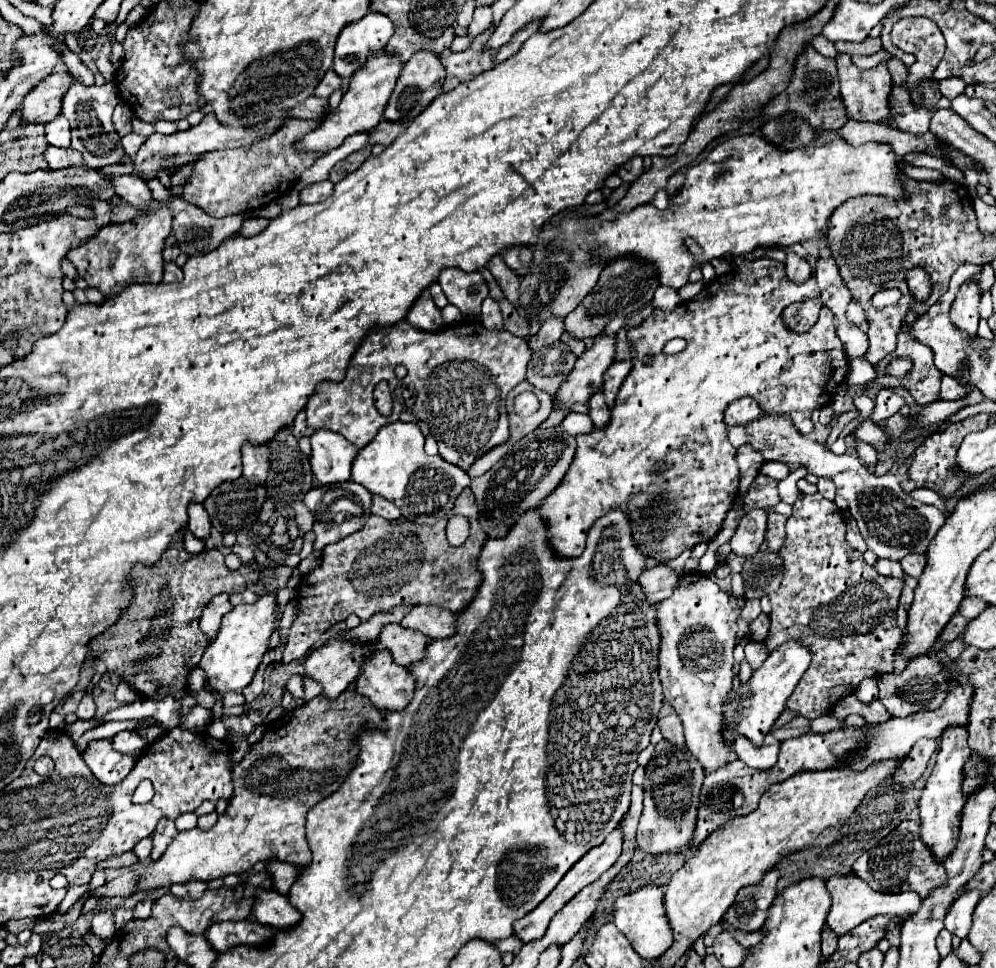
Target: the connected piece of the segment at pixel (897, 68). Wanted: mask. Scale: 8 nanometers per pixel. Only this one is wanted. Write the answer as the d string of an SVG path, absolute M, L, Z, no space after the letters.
M892 58L892 60L886 62L886 66L888 66L890 74L892 74L892 82L894 82L894 86L904 86L904 88L906 88L906 82L904 82L906 68L904 68L904 64L898 62L896 58Z

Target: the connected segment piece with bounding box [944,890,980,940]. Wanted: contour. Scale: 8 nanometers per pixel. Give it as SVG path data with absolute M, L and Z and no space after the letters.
M970 890L970 892L964 892L954 904L952 908L948 910L946 914L946 920L944 920L944 928L958 936L960 940L964 940L970 932L970 926L972 926L972 912L976 908L980 900L980 890Z

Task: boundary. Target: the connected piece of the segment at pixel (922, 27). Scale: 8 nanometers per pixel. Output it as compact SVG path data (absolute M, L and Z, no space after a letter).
M926 17L900 18L893 25L891 38L899 49L917 56L916 62L908 69L907 84L909 88L916 90L921 79L932 80L932 72L936 70L936 66L940 64L940 60L944 56L944 36L942 36L940 28Z

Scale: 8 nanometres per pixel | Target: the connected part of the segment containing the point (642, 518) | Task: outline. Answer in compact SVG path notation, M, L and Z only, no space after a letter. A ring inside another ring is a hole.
M768 258L752 260L718 276L706 284L700 294L678 304L674 310L654 310L642 324L628 330L634 366L618 390L610 424L606 424L606 428L594 426L592 432L576 436L578 450L564 480L538 506L538 514L546 520L546 538L556 556L580 556L594 522L614 508L620 508L632 520L636 546L644 556L654 558L654 562L676 558L700 542L710 542L720 532L738 496L740 468L736 448L730 444L726 432L722 432L724 410L738 398L756 398L764 412L790 416L800 434L812 432L814 424L810 414L832 402L836 388L848 374L848 360L834 332L834 314L830 308L822 308L818 322L806 334L794 334L782 324L780 316L788 304L820 298L814 276L798 286L786 278L784 272L782 262ZM672 338L684 338L688 346L674 356L666 356L662 348ZM646 354L654 356L650 366L642 362ZM654 516L666 518L668 526L652 526Z

